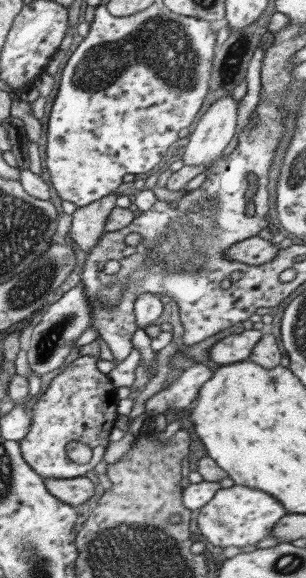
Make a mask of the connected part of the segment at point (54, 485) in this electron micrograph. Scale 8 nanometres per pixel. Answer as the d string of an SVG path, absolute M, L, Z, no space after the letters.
M84 476L70 479L43 479L46 491L71 506L77 506L84 503L91 495L94 485Z

